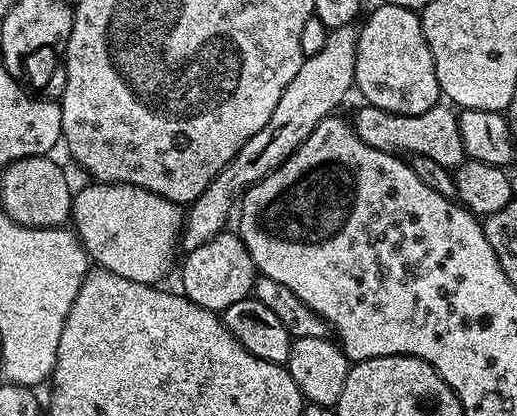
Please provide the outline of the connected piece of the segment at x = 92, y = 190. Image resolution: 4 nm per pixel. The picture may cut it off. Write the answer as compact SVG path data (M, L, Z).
M91 181L88 182L88 184L88 187L83 187L80 191L78 188L78 190L74 192L71 201L71 219L73 220L73 227L83 244L83 248L87 251L88 256L90 256L94 262L96 259L96 261L99 262L96 264L104 270L113 271L123 277L129 277L130 280L137 281L138 283L150 283L152 285L158 284L160 282L159 278L170 269L171 262L175 259L175 247L177 251L177 244L181 239L185 215L181 210L180 204L169 201L165 197L161 197L149 189L138 187L133 183L100 183L98 181Z

